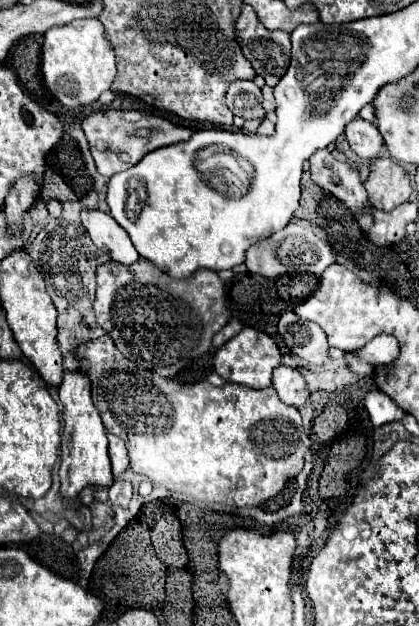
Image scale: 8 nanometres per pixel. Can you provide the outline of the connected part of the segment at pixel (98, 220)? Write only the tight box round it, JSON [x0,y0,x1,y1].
[80,210,138,264]

